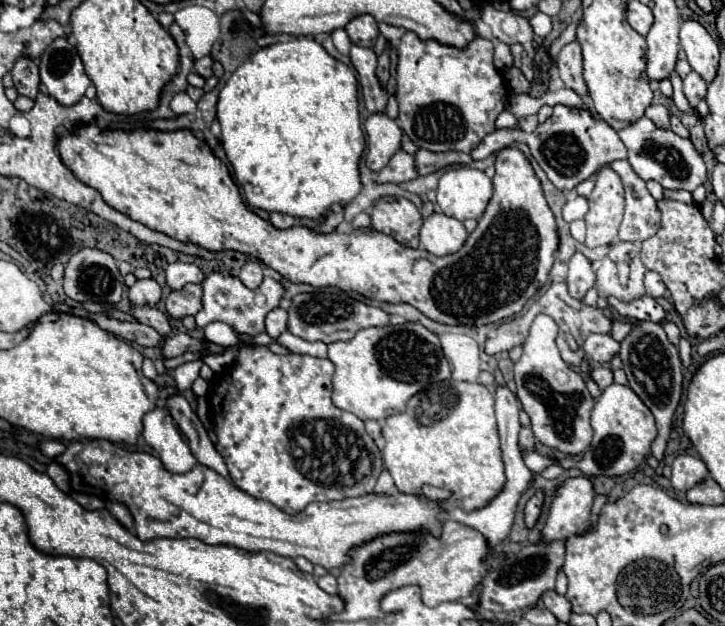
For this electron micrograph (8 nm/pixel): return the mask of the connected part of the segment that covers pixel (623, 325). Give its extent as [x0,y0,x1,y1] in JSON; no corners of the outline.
[610,321,634,341]

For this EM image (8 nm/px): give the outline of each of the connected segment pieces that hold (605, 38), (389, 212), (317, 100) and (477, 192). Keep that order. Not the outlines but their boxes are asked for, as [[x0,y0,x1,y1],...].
[[576,5,652,129],[372,197,422,249],[218,37,366,219],[438,167,492,221]]

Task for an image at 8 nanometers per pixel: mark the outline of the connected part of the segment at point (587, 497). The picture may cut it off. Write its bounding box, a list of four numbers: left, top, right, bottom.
[542,477,594,541]

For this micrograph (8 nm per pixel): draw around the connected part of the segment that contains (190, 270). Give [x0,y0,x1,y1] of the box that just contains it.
[166,263,204,289]

